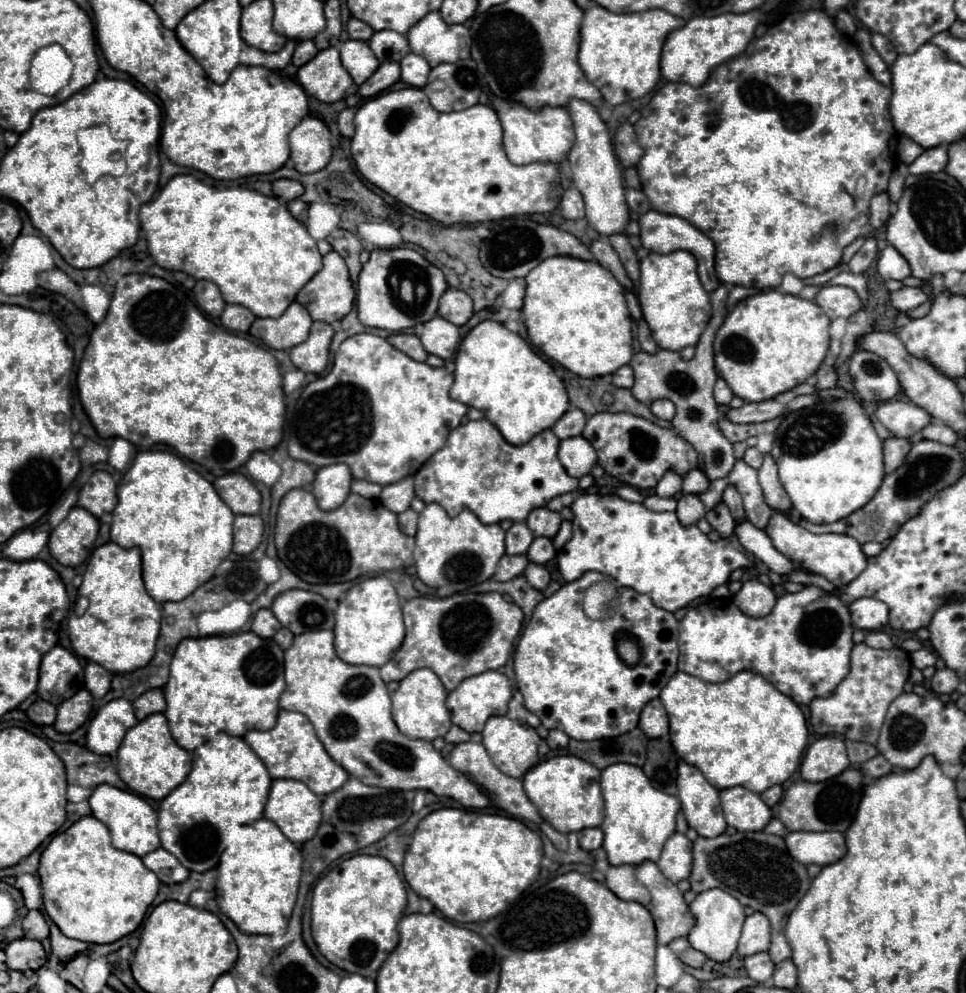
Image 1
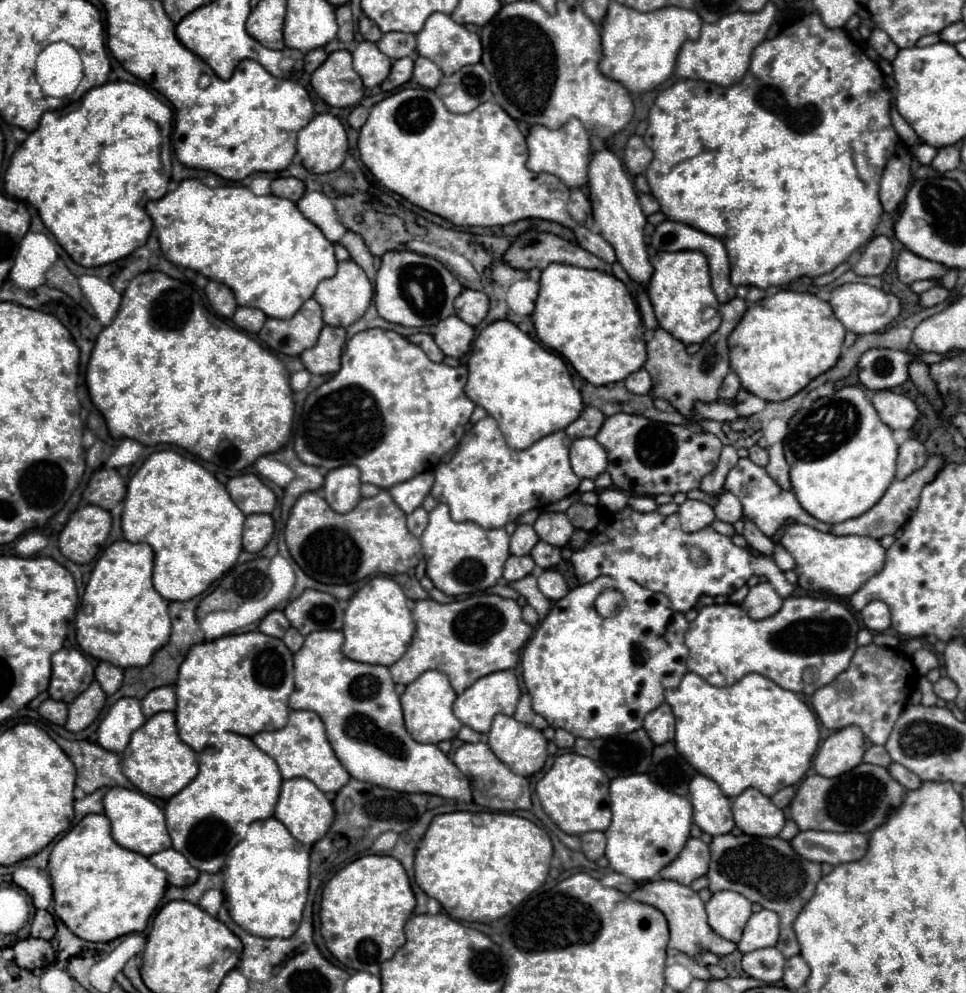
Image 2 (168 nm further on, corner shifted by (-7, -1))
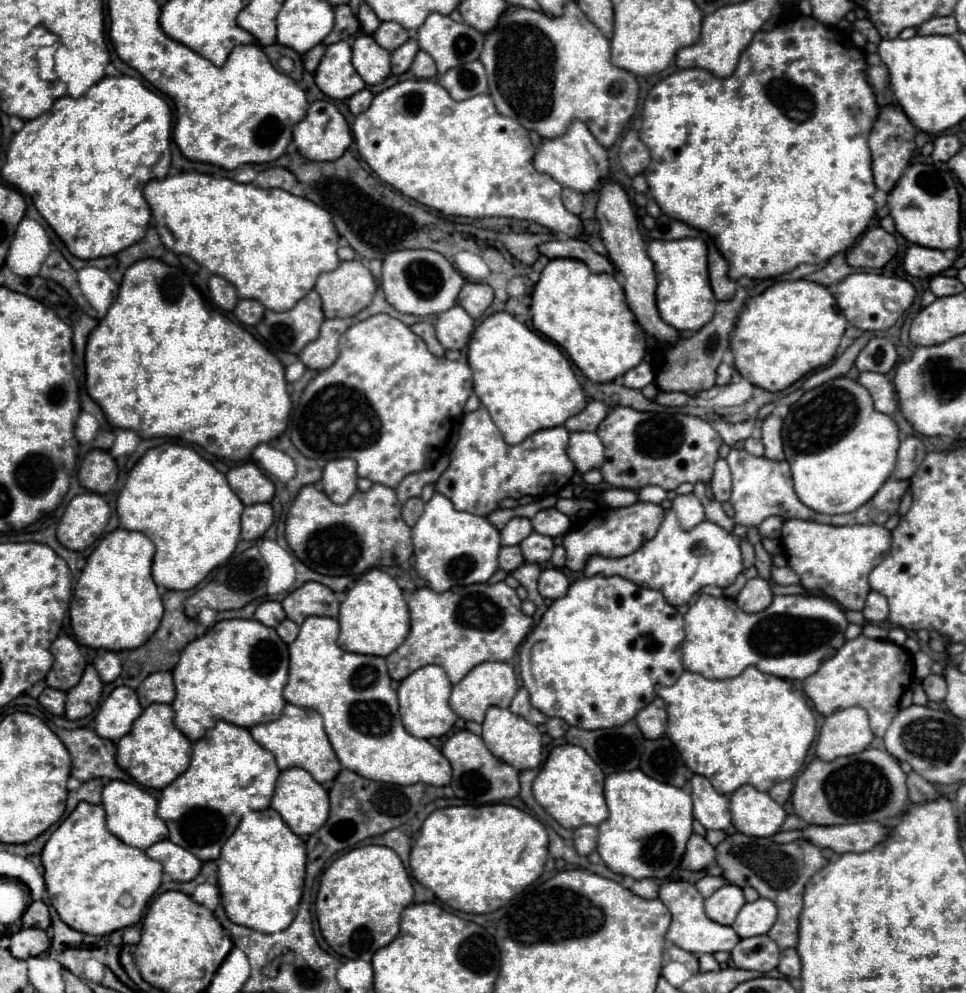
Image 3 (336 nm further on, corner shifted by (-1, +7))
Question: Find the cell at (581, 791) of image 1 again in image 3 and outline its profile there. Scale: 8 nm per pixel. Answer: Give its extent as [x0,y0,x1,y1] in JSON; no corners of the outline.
[532,744,608,828]

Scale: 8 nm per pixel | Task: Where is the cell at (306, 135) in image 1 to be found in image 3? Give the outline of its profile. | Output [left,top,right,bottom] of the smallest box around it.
[292,100,352,160]

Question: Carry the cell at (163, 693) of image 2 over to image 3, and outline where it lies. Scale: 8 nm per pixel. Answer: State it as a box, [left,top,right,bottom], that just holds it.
[136,672,176,708]

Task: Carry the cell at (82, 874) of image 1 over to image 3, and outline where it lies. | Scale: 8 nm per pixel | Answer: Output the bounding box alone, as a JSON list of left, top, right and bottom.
[42,802,162,936]

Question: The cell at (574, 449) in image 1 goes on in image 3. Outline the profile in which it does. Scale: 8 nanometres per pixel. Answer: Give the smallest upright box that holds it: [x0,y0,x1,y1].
[568,432,604,474]

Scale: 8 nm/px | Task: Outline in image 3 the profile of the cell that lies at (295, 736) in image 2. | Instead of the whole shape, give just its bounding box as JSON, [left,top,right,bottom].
[250,703,342,782]

